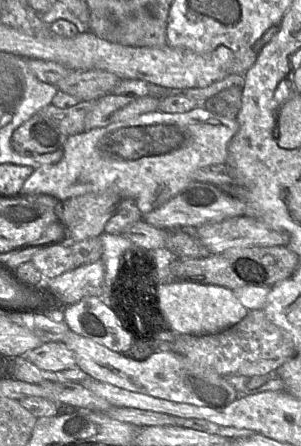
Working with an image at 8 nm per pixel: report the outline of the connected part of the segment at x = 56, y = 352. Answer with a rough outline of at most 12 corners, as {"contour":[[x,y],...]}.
{"contour":[[62,341],[44,342],[20,357],[46,371],[76,366]]}

